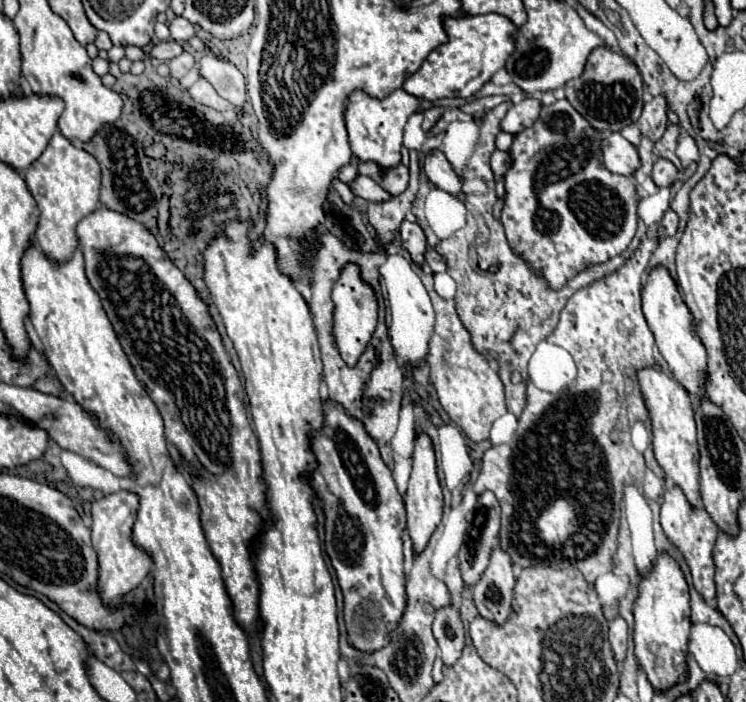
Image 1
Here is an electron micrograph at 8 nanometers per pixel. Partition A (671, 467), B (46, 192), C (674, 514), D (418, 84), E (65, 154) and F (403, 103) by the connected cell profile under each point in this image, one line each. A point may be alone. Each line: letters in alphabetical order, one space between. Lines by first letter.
A
B E
C
D
F

